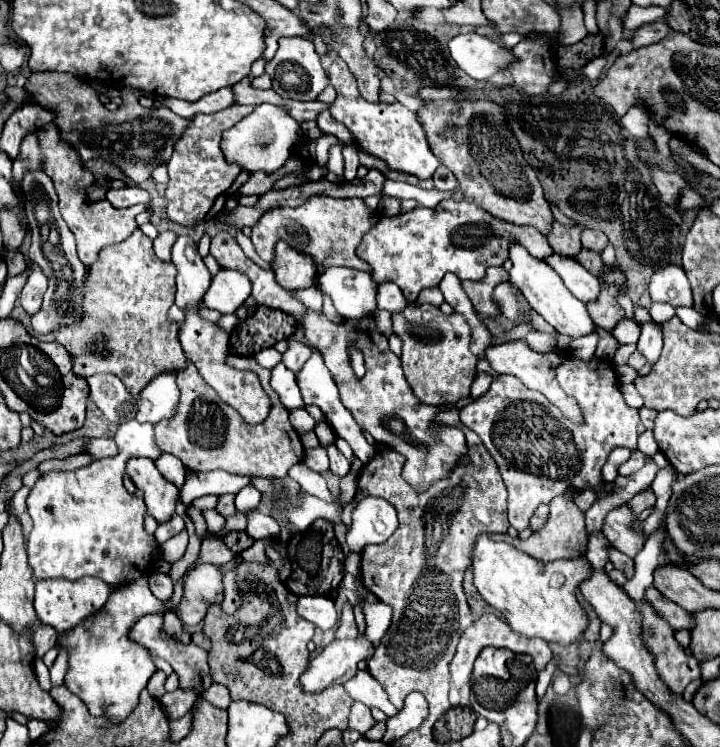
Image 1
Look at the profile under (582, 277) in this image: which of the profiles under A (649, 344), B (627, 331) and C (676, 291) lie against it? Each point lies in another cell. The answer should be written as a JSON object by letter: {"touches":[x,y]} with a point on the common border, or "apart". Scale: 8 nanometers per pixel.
{"A":"apart","B":"apart","C":"apart"}

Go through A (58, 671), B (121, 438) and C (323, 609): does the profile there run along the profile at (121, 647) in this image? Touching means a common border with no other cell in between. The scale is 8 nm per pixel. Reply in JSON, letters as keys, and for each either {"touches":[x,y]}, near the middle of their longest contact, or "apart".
{"A":{"touches":[68,661]},"B":{"touches":[135,579]},"C":"apart"}

